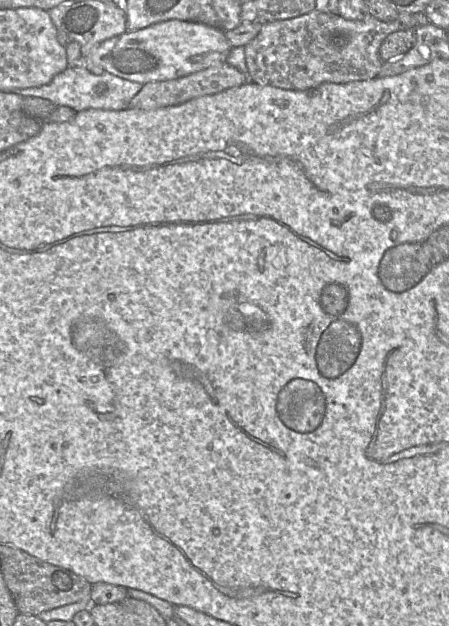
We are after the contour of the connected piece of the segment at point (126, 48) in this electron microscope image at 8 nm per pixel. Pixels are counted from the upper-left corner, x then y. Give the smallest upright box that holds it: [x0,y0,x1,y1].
[91,19,231,84]

